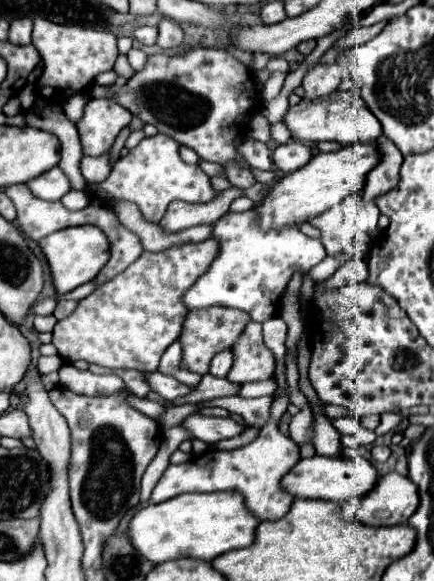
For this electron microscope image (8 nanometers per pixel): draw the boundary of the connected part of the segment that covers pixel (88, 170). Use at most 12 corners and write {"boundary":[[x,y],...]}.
{"boundary":[[110,152],[80,160],[88,184],[98,184],[112,170]]}

